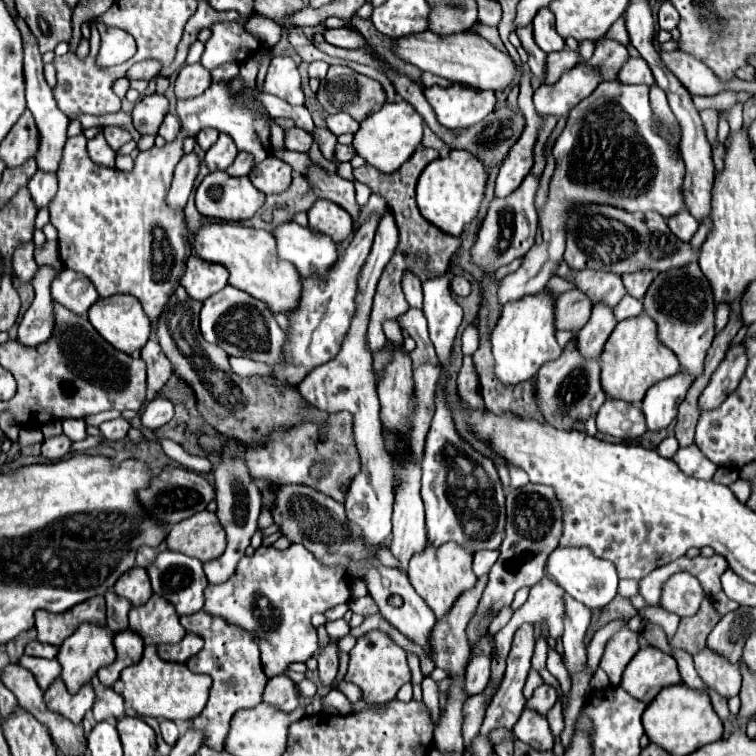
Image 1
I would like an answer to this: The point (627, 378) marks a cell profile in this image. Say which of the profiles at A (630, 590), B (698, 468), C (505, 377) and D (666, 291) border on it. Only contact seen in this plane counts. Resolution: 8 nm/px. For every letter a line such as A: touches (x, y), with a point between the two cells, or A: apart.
A: apart
B: apart
C: apart
D: touches (662, 343)

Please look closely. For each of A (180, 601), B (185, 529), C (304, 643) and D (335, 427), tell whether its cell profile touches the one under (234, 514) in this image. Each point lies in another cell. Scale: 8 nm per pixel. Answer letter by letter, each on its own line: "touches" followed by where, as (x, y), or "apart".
A: touches (204, 573)
B: touches (225, 537)
C: touches (230, 577)
D: touches (247, 464)

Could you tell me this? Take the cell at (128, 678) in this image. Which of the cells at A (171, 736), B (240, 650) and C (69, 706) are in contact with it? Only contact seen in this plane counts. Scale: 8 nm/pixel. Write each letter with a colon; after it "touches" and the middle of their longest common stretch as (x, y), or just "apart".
A: touches (170, 720)
B: touches (208, 691)
C: apart

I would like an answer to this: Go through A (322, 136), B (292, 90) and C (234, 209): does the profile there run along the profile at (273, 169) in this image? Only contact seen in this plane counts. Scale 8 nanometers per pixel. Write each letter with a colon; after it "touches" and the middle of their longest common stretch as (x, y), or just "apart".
A: apart
B: apart
C: touches (255, 186)

